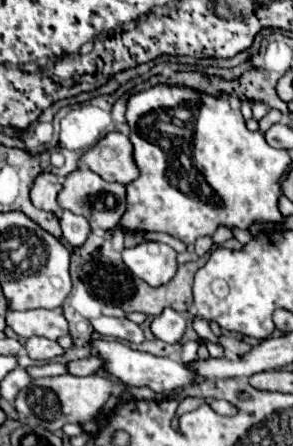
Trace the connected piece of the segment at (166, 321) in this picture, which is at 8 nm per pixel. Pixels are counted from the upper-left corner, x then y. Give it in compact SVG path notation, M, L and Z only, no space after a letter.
M163 309L161 315L153 317L151 321L151 331L157 339L165 341L165 343L175 343L183 337L185 333L185 315L181 315L175 309Z

